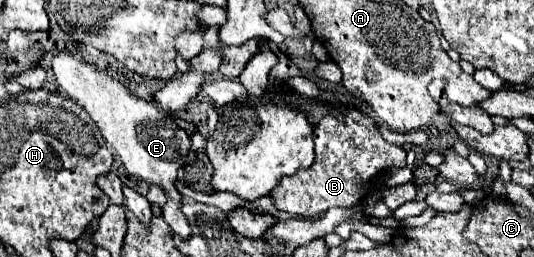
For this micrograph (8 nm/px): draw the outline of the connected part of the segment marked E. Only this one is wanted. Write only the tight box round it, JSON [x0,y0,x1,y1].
[53,53,191,239]

